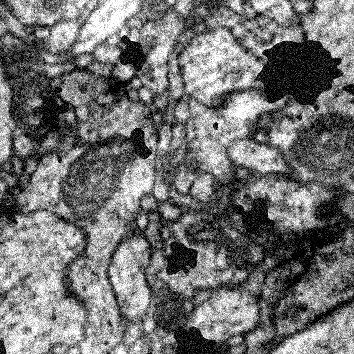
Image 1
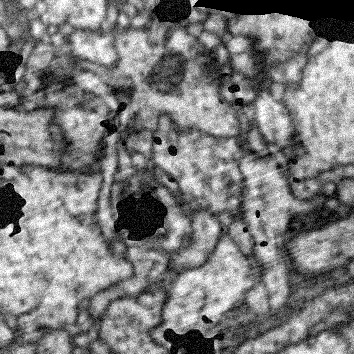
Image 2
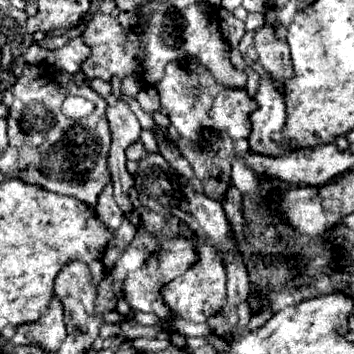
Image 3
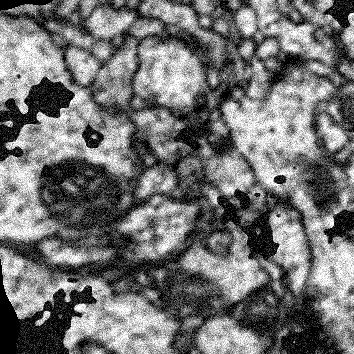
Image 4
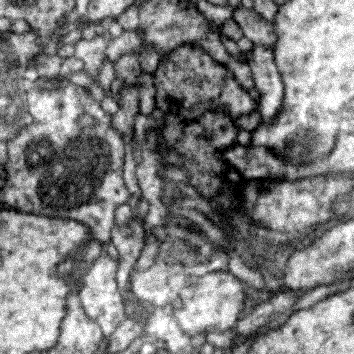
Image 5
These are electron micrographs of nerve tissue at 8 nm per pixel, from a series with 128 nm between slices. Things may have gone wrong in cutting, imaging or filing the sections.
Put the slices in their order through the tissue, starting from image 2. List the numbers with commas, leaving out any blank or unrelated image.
2, 3, 5, 1, 4

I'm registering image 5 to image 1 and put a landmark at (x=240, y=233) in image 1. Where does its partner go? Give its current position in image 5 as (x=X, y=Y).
(x=210, y=237)

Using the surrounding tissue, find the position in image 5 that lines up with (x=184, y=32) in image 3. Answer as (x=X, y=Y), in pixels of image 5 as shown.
(x=177, y=35)

